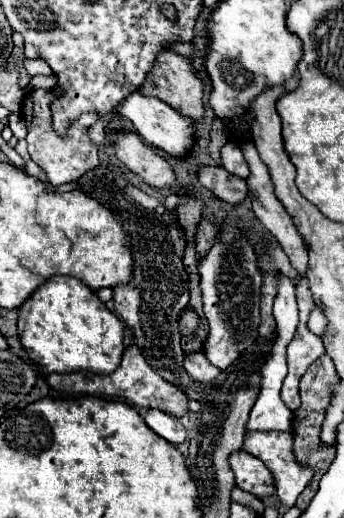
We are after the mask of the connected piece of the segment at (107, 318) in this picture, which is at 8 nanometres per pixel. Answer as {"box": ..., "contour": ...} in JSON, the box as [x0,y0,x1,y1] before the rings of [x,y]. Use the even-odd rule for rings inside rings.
{"box":[18,276,124,376],"contour":[[[56,276],[18,310],[18,336],[42,376],[94,372],[112,374],[124,354],[124,324],[78,278]]]}

